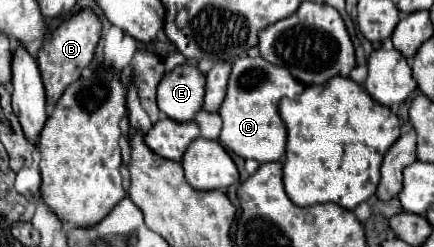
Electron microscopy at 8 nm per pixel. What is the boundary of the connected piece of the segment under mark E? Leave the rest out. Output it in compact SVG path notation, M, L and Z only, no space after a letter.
M174 67L158 85L158 109L178 123L192 121L202 111L204 83L206 77L196 67Z

